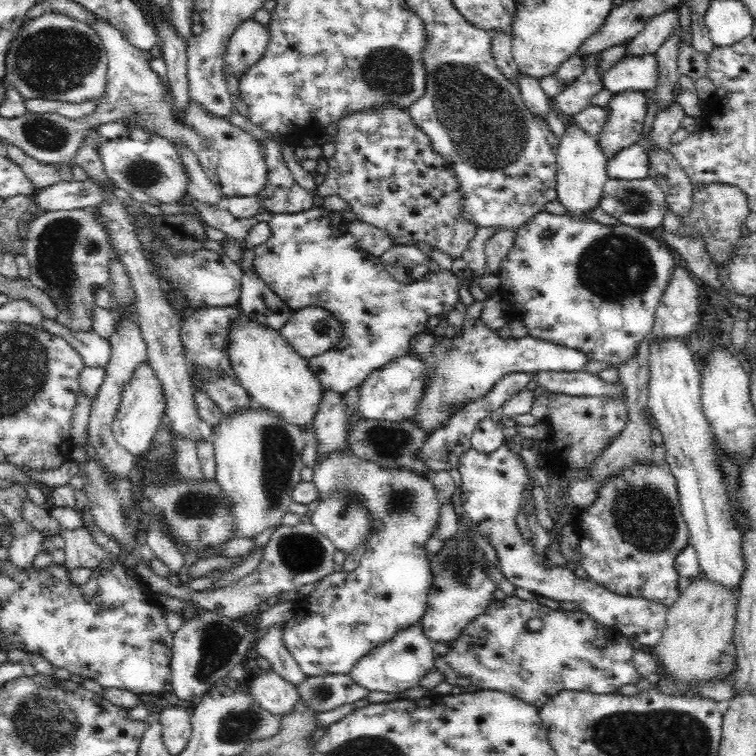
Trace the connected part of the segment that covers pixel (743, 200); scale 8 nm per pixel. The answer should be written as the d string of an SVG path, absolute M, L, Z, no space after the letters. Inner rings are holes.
M720 183L695 189L694 194L696 206L681 218L682 227L679 236L696 236L696 234L703 236L707 251L717 266L727 264L732 258L732 254L736 252L736 244L742 236L740 228L750 211L747 196L738 187L725 186Z

